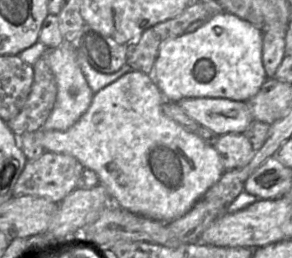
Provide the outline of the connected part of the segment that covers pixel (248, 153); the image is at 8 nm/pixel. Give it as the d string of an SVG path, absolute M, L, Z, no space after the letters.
M224 134L217 138L214 146L225 171L247 165L253 155L254 149L243 134Z

